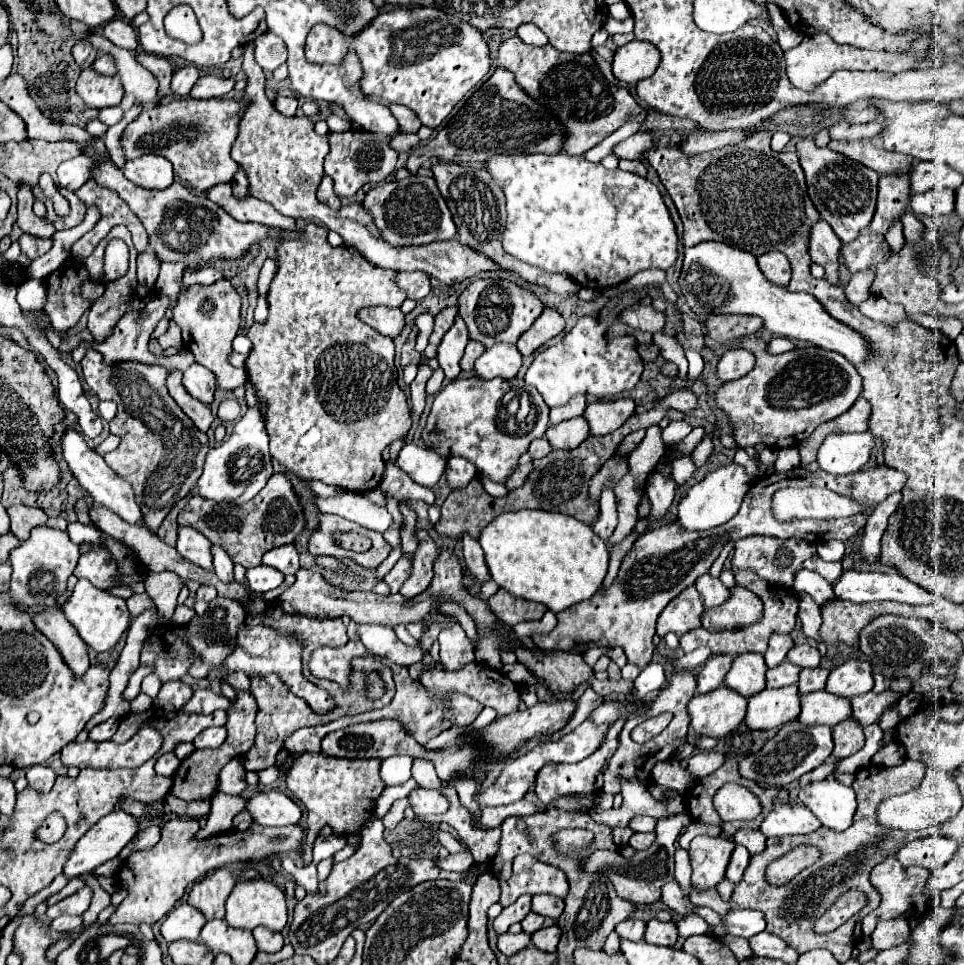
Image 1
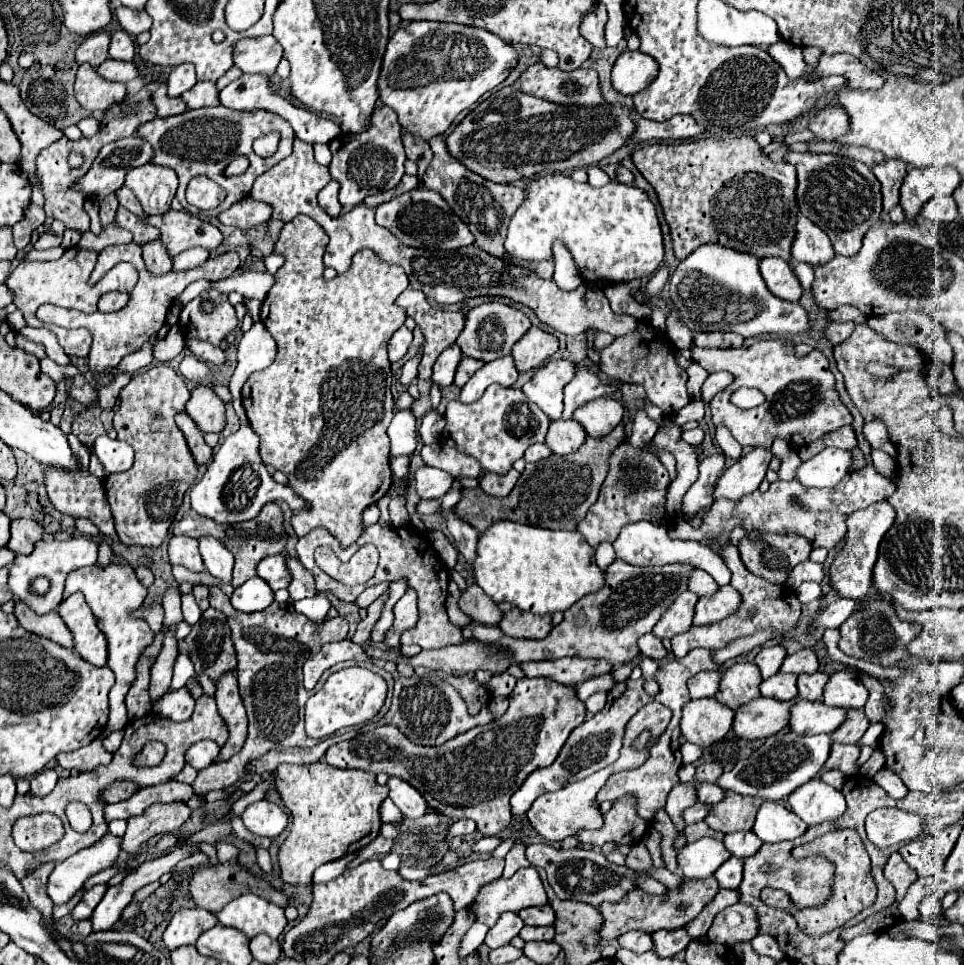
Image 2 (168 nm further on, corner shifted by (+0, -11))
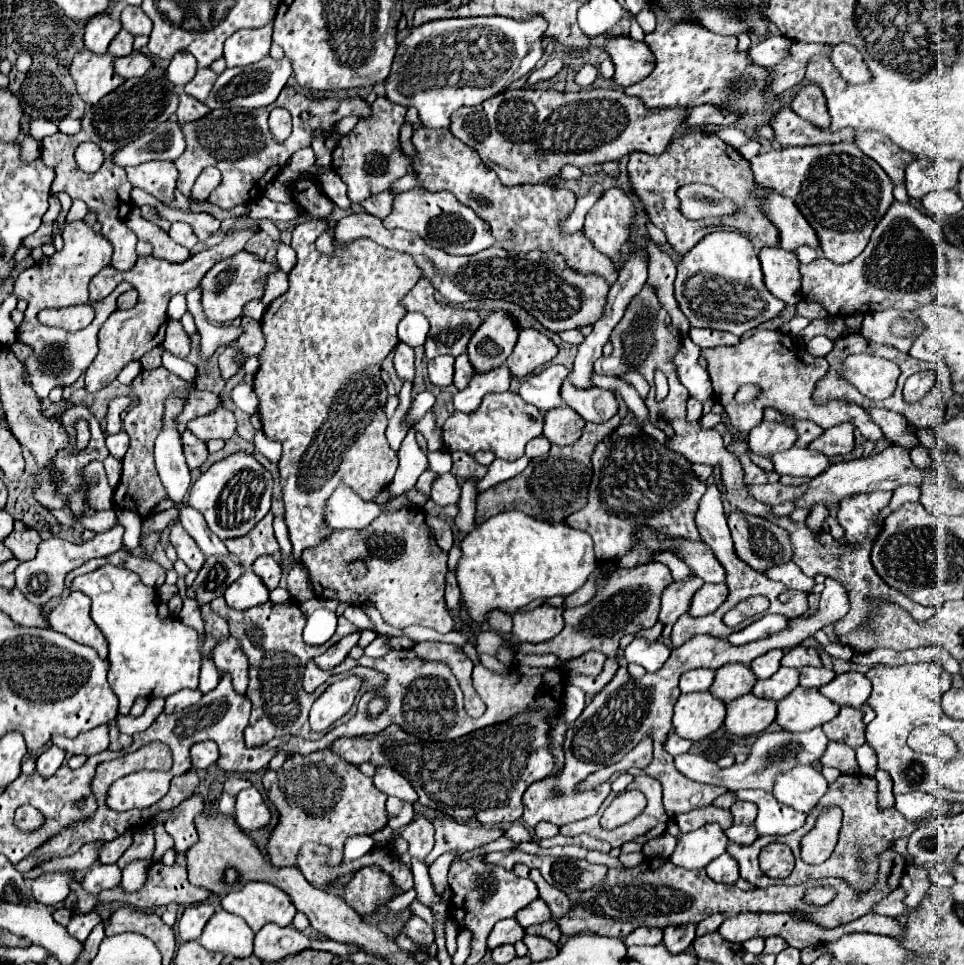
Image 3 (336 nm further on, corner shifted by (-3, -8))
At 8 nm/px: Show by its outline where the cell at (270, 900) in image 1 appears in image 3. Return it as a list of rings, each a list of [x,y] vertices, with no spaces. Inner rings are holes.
[[[250,882],[244,888],[224,896],[220,904],[226,912],[244,918],[244,922],[254,932],[258,932],[268,922],[274,922],[282,928],[290,926],[296,914],[296,908],[288,900],[288,894],[264,882]]]

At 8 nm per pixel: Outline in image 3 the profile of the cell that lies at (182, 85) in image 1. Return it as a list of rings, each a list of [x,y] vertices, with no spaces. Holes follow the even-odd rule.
[[[178,52],[166,70],[168,80],[176,88],[184,88],[194,78],[194,74],[196,74],[196,58],[188,52]]]

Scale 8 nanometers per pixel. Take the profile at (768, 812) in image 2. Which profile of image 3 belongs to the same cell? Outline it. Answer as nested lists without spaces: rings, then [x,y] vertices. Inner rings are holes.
[[[743,789],[735,791],[734,794],[737,800],[750,800],[758,806],[758,816],[754,826],[760,836],[790,834],[804,826],[806,814],[780,804],[770,792],[760,789]]]

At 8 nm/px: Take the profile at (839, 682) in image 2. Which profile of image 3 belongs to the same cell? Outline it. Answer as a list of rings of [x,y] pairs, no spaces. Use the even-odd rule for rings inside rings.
[[[844,672],[844,674],[838,674],[830,684],[824,684],[820,688],[820,692],[828,700],[836,702],[838,706],[860,708],[868,700],[872,686],[864,674]]]

